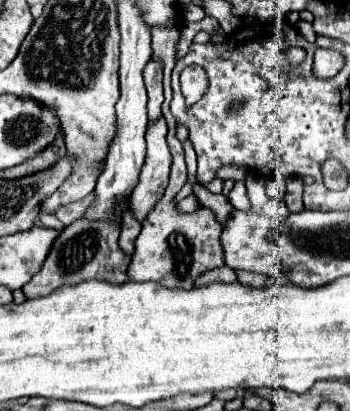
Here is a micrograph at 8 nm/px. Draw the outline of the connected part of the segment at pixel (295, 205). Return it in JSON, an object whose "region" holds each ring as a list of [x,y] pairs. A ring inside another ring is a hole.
{"region":[[[288,179],[286,181],[286,205],[290,213],[298,213],[304,211],[304,203],[302,203],[302,179]]]}

